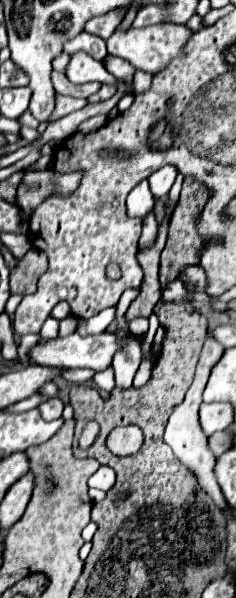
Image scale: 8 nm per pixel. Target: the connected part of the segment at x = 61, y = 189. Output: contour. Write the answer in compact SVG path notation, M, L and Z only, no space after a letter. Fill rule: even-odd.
M54 169L46 171L26 171L24 179L18 187L16 203L26 215L32 215L32 211L44 201L48 195L70 195L80 185L82 173L70 171L70 173L54 173Z

